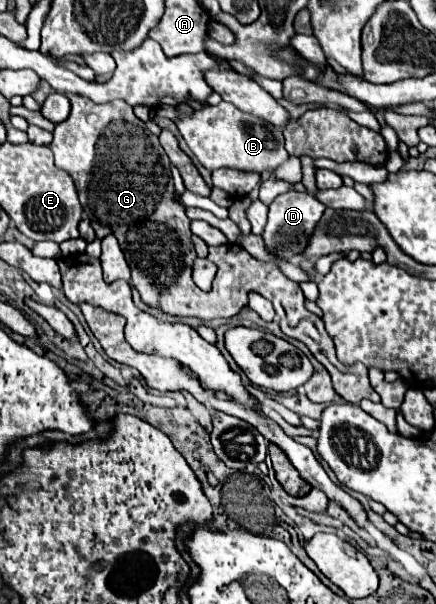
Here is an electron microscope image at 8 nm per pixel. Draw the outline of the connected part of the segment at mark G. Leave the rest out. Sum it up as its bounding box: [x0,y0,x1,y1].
[52,95,380,405]

